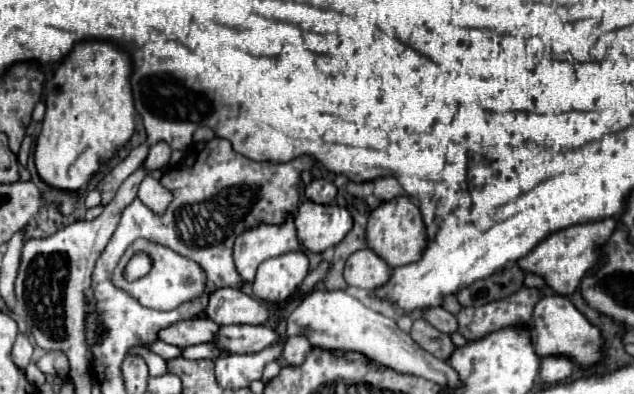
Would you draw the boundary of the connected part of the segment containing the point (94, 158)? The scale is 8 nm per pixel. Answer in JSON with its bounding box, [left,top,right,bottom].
[34,43,134,191]

